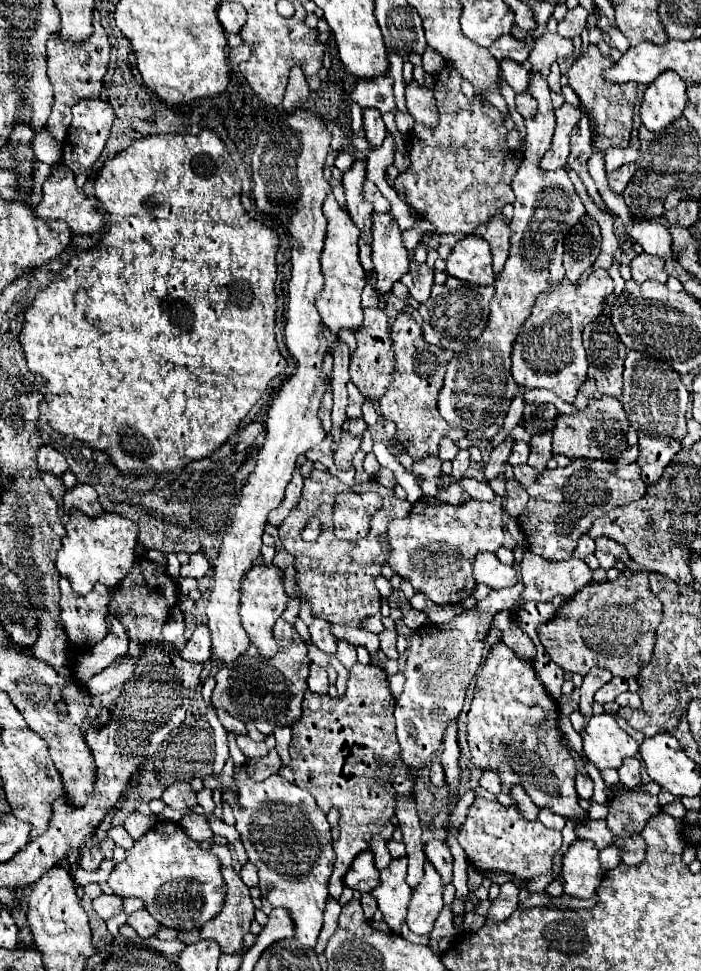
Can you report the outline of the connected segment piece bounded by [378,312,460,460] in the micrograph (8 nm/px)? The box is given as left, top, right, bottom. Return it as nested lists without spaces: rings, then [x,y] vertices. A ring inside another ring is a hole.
[[[400,312],[396,322],[392,324],[392,350],[394,374],[386,394],[378,400],[380,414],[384,416],[384,420],[396,424],[396,440],[404,446],[412,460],[436,456],[440,438],[460,440],[458,436],[454,436],[454,428],[448,422],[444,422],[444,418],[438,414],[436,406],[438,390],[442,388],[442,378],[446,374],[446,362],[450,362],[454,352],[426,344],[420,326],[408,312]]]

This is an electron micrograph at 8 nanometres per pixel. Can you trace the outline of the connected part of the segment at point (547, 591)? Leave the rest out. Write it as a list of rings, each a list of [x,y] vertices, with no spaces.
[[[526,552],[520,564],[520,580],[524,584],[524,592],[522,592],[520,602],[516,602],[516,606],[510,610],[512,620],[516,620],[516,612],[522,602],[528,602],[528,600],[552,602],[552,598],[558,594],[562,594],[564,598],[572,598],[580,588],[584,588],[592,580],[592,570],[580,558],[570,558],[564,562],[550,562],[550,560],[544,560],[542,556]]]

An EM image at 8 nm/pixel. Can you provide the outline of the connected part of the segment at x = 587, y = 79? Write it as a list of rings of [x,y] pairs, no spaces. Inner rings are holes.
[[[588,46],[588,52],[580,56],[568,70],[568,84],[578,94],[582,106],[588,112],[588,118],[594,126],[592,146],[598,152],[606,152],[610,146],[628,146],[632,132],[632,116],[636,106],[636,82],[626,82],[622,86],[612,86],[602,78],[606,68],[614,66],[614,60],[606,58],[598,46]]]

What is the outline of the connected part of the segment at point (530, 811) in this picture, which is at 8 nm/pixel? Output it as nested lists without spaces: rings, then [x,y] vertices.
[[[512,786],[510,794],[512,794],[512,798],[516,800],[516,808],[520,810],[520,814],[522,814],[526,820],[538,816],[538,806],[534,806],[532,798],[526,794],[526,790],[522,790],[522,786]]]

